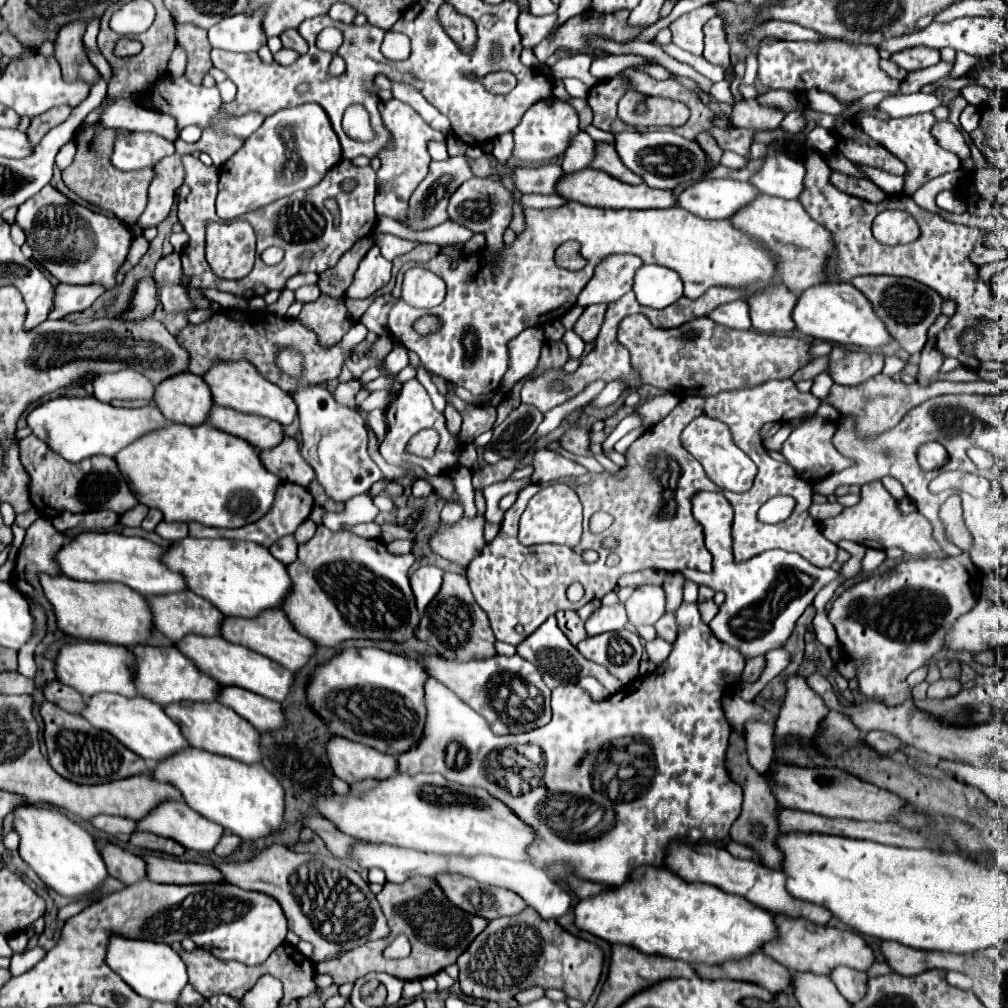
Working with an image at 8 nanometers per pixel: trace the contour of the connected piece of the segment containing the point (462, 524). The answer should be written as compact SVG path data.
M462 515L452 525L438 523L436 531L430 537L430 547L444 559L466 567L486 543L482 537L484 523L484 515L474 515L472 519Z

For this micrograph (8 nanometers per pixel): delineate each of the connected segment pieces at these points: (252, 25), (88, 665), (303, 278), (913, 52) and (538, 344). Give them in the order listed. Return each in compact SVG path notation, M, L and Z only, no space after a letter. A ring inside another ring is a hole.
M258 11L252 17L246 15L236 15L236 17L228 17L222 19L220 23L216 23L216 27L210 29L210 41L214 41L216 49L230 49L230 51L258 51L264 43L266 43L266 35L260 27L260 15L264 11Z
M68 643L58 651L58 657L54 661L56 679L72 689L76 689L80 695L90 697L100 691L108 693L120 693L126 697L136 697L134 687L134 655L128 647L120 645L108 645L108 643Z
M298 273L298 275L294 275L290 281L288 281L288 289L298 289L298 287L302 287L302 285L318 285L318 275L316 273Z
M916 45L912 49L893 54L890 60L907 72L918 71L918 69L926 69L926 67L936 65L940 61L940 51L934 47Z
M530 327L528 331L522 331L518 337L514 337L508 343L508 371L502 377L502 389L508 393L520 379L526 379L534 373L540 349L544 345L544 333L542 327Z

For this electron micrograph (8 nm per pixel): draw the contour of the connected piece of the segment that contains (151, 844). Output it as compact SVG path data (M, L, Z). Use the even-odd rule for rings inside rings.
M134 833L132 839L130 839L132 845L140 847L140 849L150 849L150 851L162 851L162 853L168 853L168 855L184 855L184 847L172 839L166 839L166 837L160 837L160 835L152 835L152 833Z

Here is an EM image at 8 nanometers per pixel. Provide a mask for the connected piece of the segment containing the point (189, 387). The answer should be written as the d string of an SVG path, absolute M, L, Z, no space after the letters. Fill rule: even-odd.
M194 373L172 375L154 387L154 405L170 423L200 425L206 421L212 403L204 379Z

